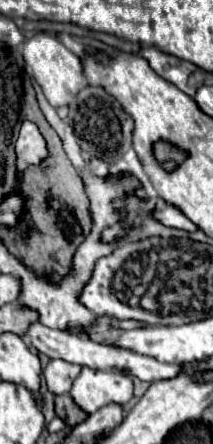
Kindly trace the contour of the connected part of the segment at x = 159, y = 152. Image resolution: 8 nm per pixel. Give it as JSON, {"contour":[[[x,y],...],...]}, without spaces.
{"contour":[[[161,141],[161,143],[155,143],[155,155],[157,159],[161,161],[161,165],[171,171],[173,167],[177,167],[177,163],[181,163],[181,159],[185,159],[185,153],[183,151],[177,151],[173,145]]]}

